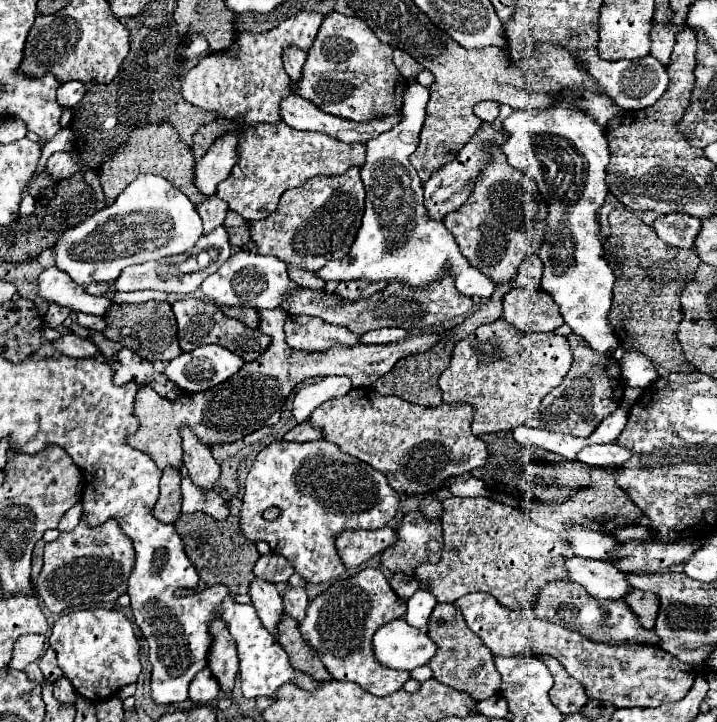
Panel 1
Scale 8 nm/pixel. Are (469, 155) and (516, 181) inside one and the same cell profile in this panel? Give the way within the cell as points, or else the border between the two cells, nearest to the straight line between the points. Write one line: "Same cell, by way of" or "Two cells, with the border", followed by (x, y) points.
Two cells, with the border (456, 210), (460, 209), (469, 200), (471, 193), (474, 193), (477, 177), (480, 177), (483, 169), (493, 160), (491, 149), (493, 147), (501, 148)

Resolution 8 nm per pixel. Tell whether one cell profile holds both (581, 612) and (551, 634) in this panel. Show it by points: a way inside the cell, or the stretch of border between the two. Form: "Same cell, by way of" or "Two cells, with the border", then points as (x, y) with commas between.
Two cells, with the border (532, 608), (539, 619), (578, 631), (587, 639), (597, 643), (654, 645)

